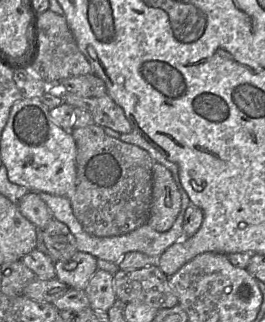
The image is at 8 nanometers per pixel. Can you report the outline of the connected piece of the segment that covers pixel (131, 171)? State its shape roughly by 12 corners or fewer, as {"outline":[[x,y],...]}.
{"outline":[[97,124],[73,128],[67,198],[82,228],[113,237],[147,224],[146,150]]}

